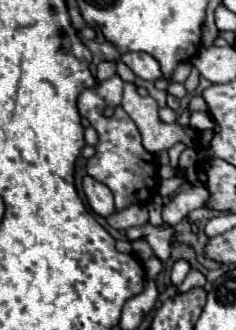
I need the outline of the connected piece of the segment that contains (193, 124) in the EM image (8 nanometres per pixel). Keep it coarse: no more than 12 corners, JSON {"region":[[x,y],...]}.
{"region":[[193,112],[191,130],[213,128],[215,122],[207,112]]}

